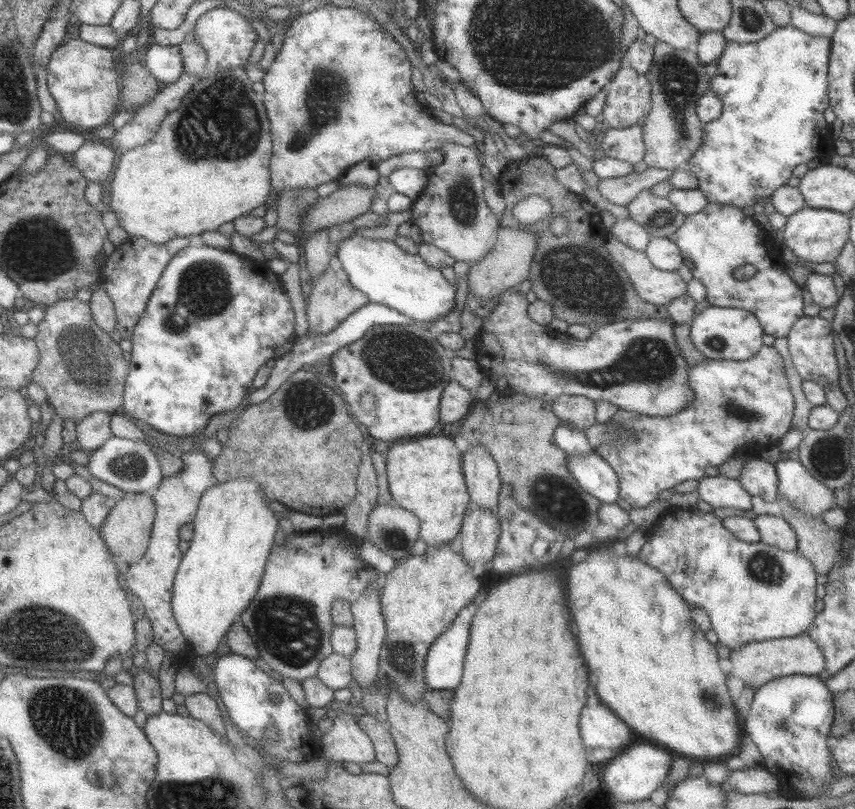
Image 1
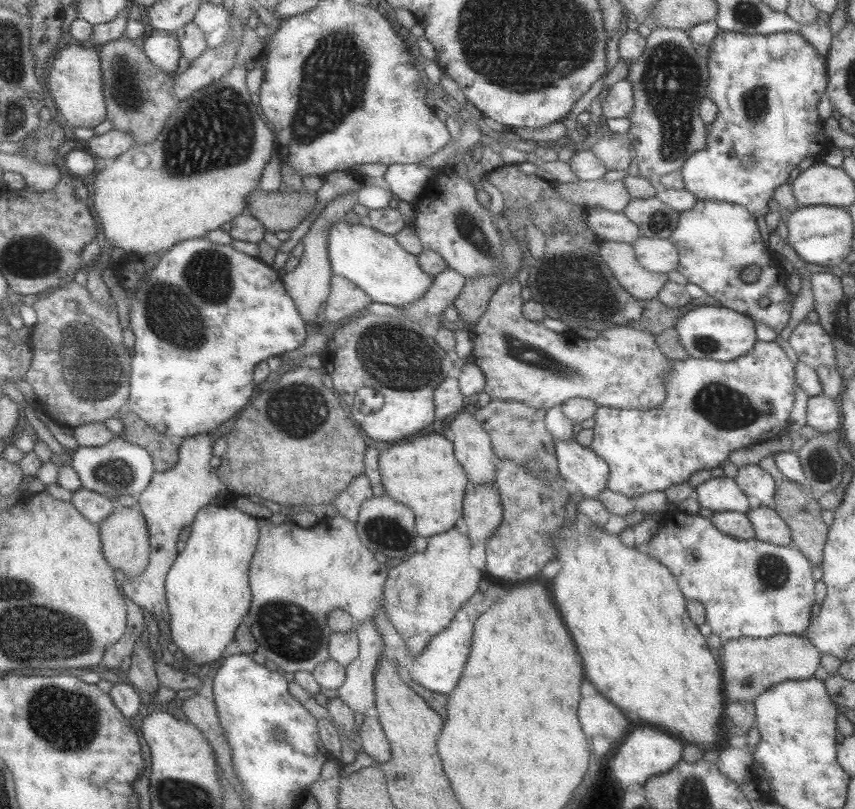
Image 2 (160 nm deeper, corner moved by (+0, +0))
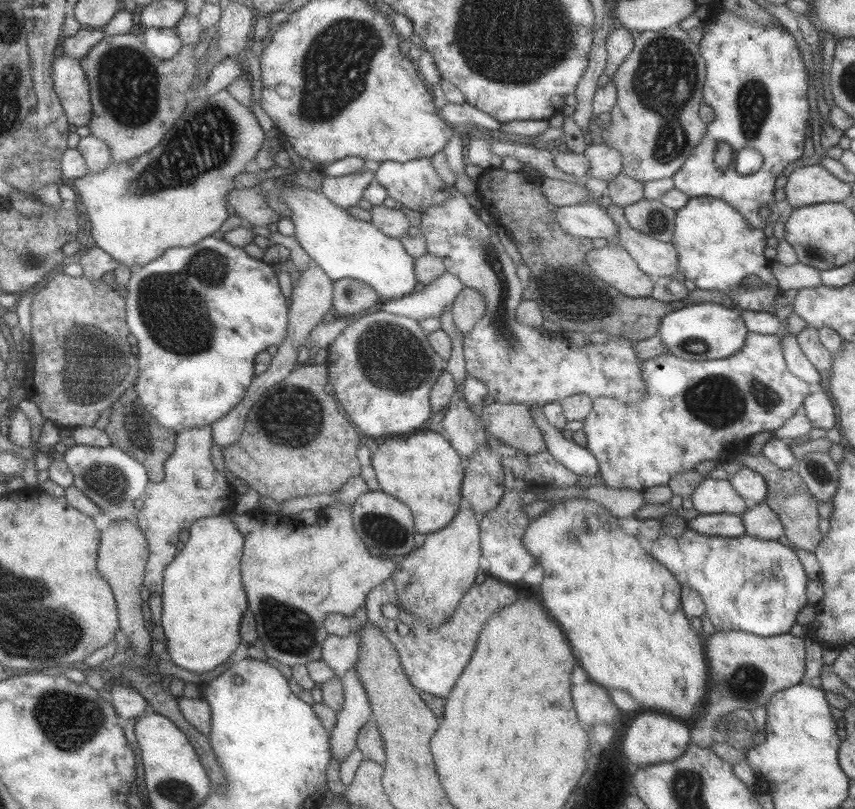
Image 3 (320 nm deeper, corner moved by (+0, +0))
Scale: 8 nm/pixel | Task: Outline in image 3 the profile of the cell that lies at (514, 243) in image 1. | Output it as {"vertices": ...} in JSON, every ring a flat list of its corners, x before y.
{"vertices":[[464,287,450,308,457,330,463,334,469,333,483,318,486,307,486,301,477,290]]}

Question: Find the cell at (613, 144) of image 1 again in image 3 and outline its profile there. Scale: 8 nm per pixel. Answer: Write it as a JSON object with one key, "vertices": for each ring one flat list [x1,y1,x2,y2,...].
{"vertices":[[588,144,584,153,590,161,586,179,595,178,609,183,621,174,622,155,612,147,604,144]]}

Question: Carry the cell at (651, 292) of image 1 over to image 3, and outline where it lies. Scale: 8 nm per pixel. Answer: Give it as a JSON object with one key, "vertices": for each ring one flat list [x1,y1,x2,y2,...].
{"vertices":[[623,246,590,249,585,254,585,263,600,280,626,296,638,298,652,294,654,278,638,268]]}

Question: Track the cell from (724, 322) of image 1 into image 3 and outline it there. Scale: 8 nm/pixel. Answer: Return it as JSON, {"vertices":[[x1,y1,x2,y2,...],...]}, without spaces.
{"vertices":[[716,303,693,304,664,316,656,335,665,344,668,355,684,360,723,359,738,352,745,343,749,330,742,316,741,306,728,308]]}

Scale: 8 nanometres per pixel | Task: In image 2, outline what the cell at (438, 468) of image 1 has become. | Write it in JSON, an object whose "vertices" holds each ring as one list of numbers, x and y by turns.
{"vertices":[[428,434,412,442,400,442,380,454,381,481,387,495,414,510,416,532,420,537,448,532,463,514,463,498,470,482,464,467,454,456,453,442,443,434]]}

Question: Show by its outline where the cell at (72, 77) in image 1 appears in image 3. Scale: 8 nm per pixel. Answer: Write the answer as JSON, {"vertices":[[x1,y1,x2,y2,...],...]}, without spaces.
{"vertices":[[62,56,54,64,54,81,72,125,87,126,94,118,90,82,82,59]]}

